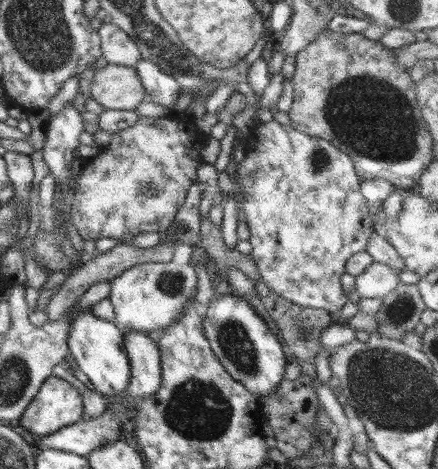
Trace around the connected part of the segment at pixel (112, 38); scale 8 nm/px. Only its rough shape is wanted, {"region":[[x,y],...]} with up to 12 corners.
{"region":[[115,23],[97,31],[109,64],[135,68],[139,48]]}

